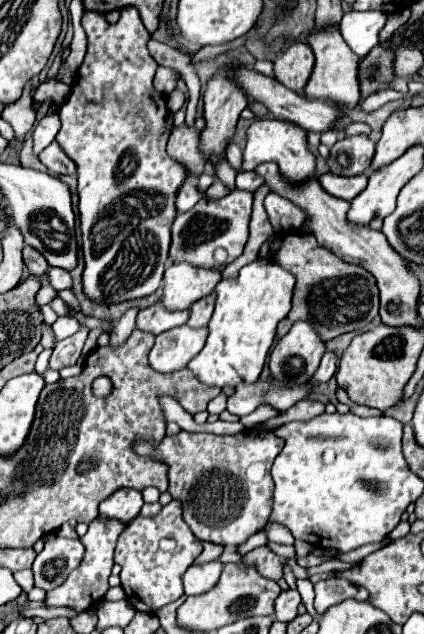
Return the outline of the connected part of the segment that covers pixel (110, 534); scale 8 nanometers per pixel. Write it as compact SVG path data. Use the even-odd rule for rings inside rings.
M93 520L89 524L87 534L81 538L83 546L85 546L85 556L81 560L81 564L69 574L69 578L65 580L63 586L51 590L45 594L45 606L47 608L55 608L55 606L65 606L65 608L73 608L75 612L85 612L89 608L95 608L103 596L109 590L109 576L111 576L111 568L113 568L113 550L115 550L115 542L117 536L123 532L125 526L115 524L115 520Z

